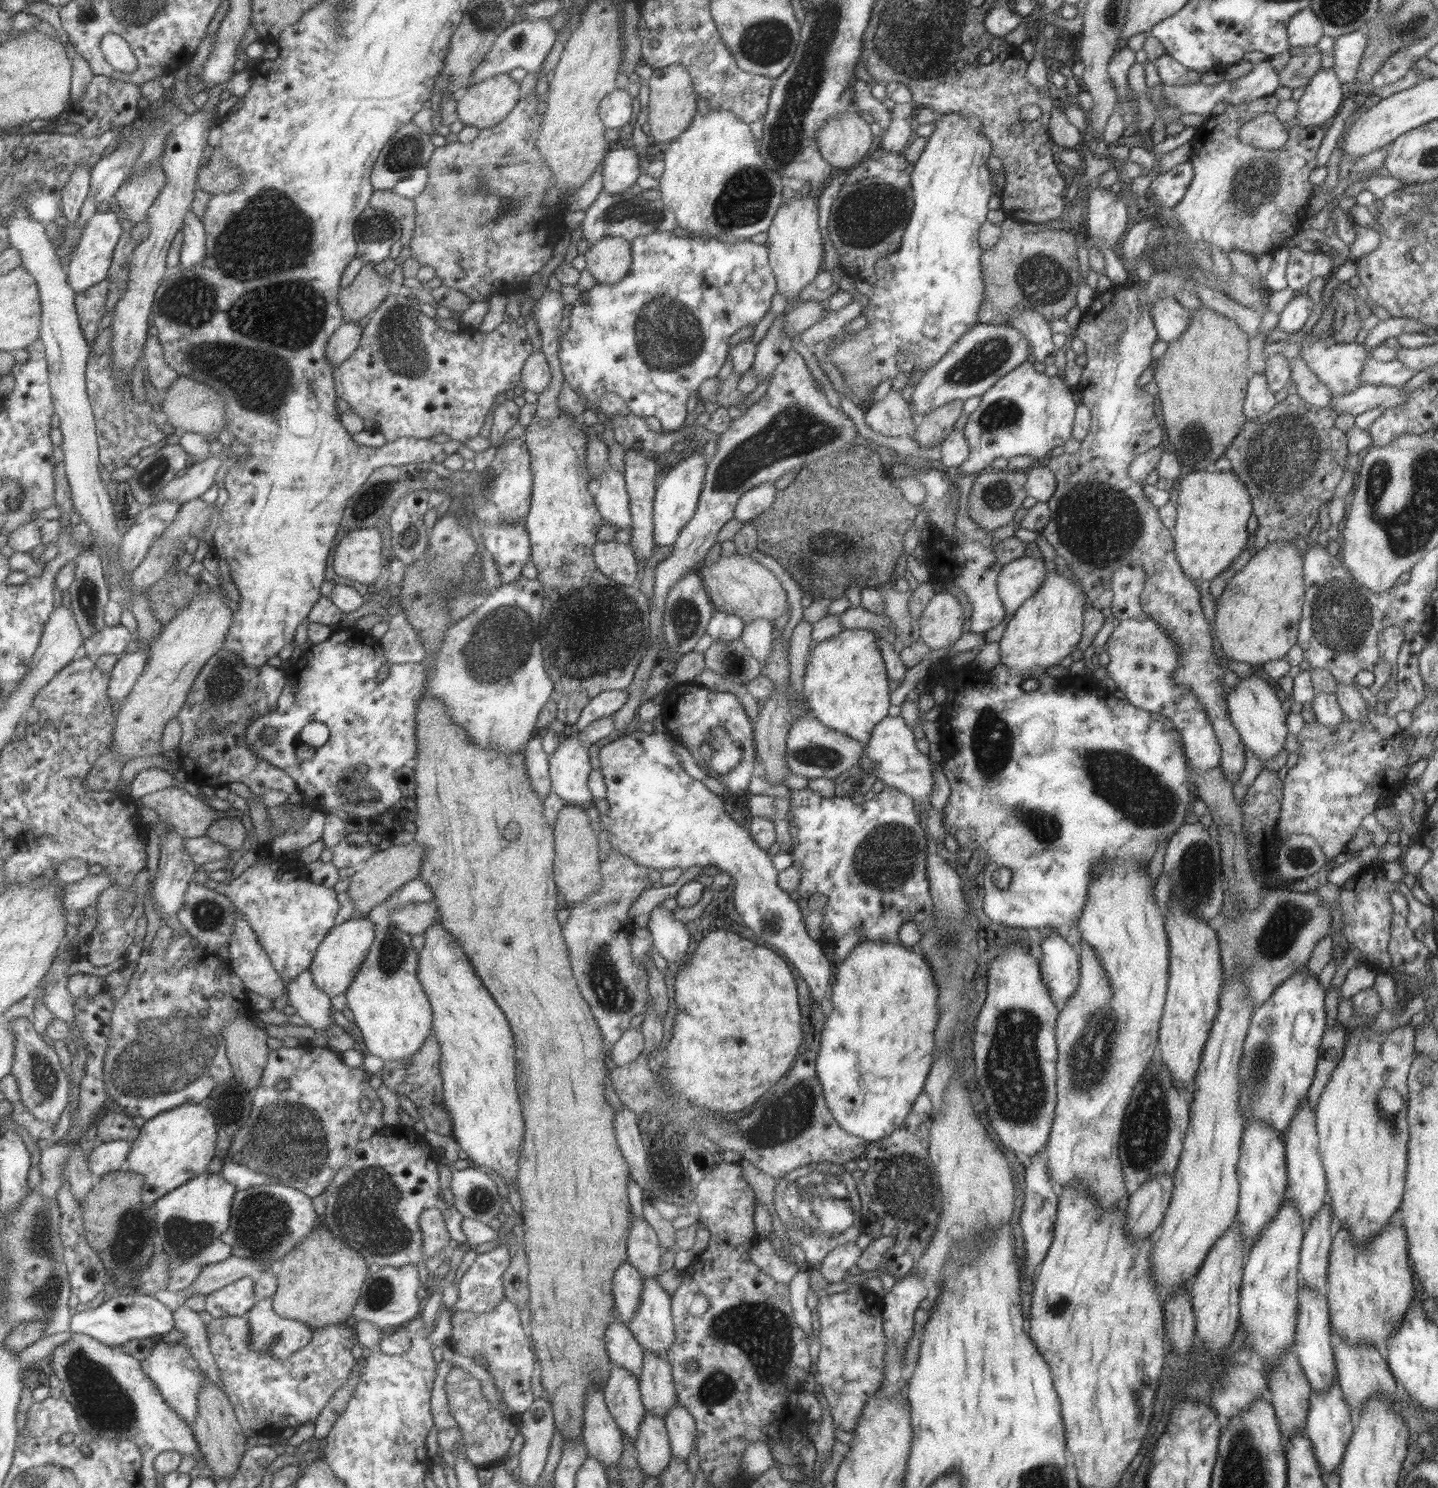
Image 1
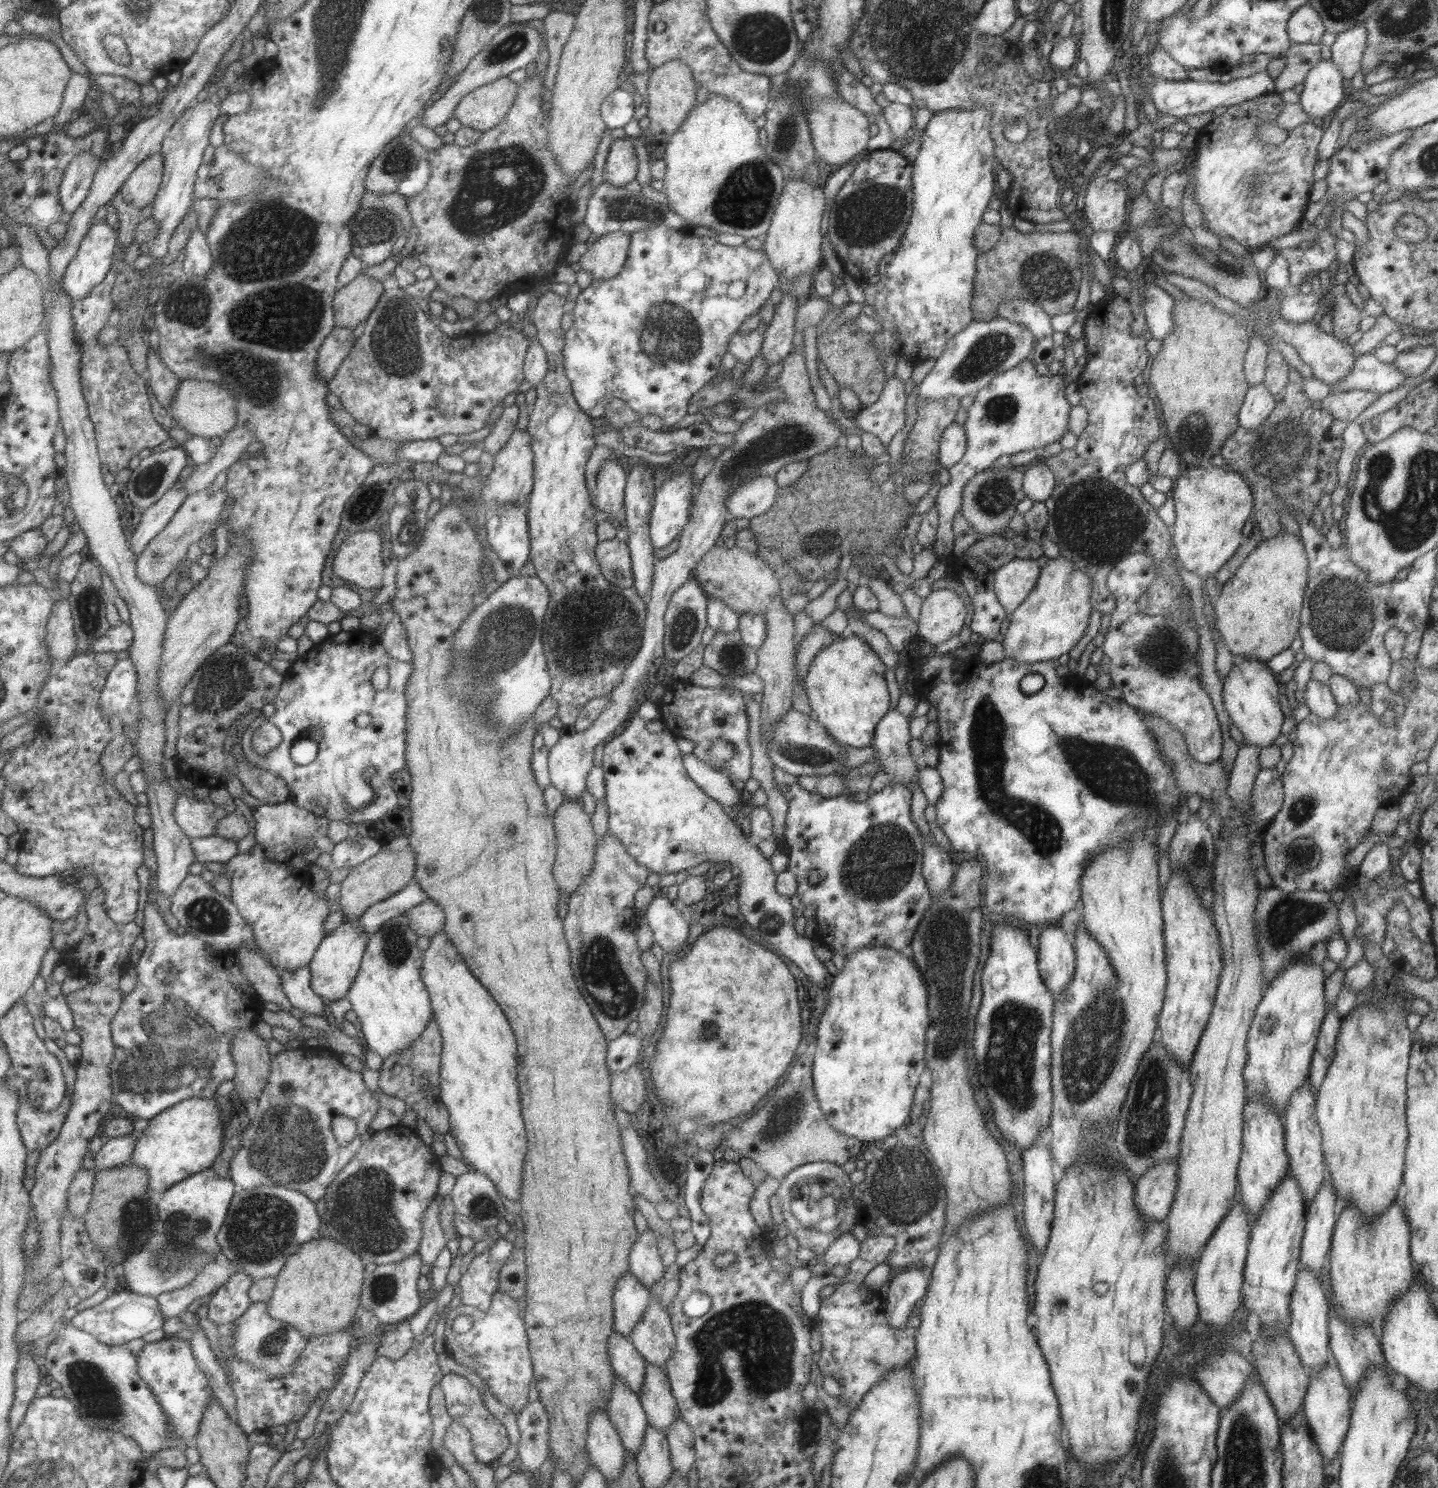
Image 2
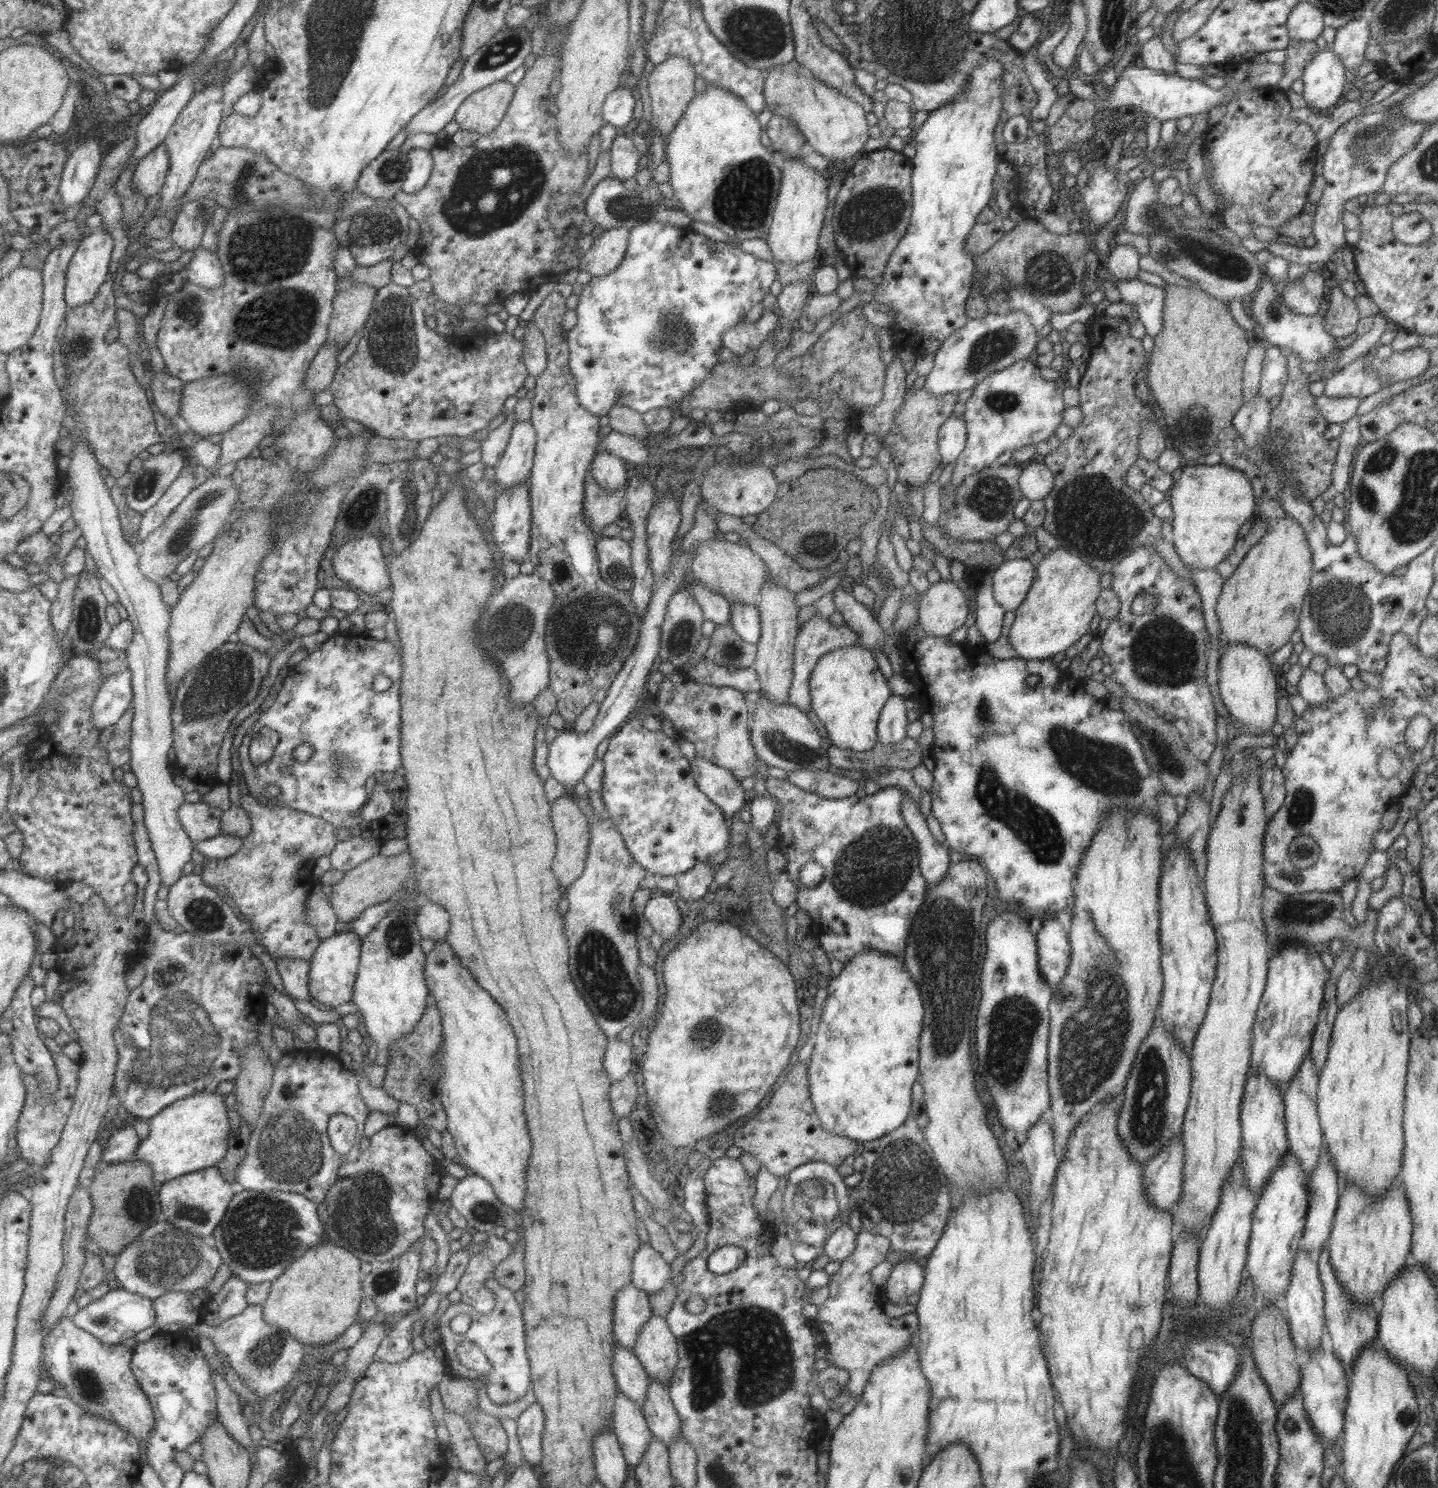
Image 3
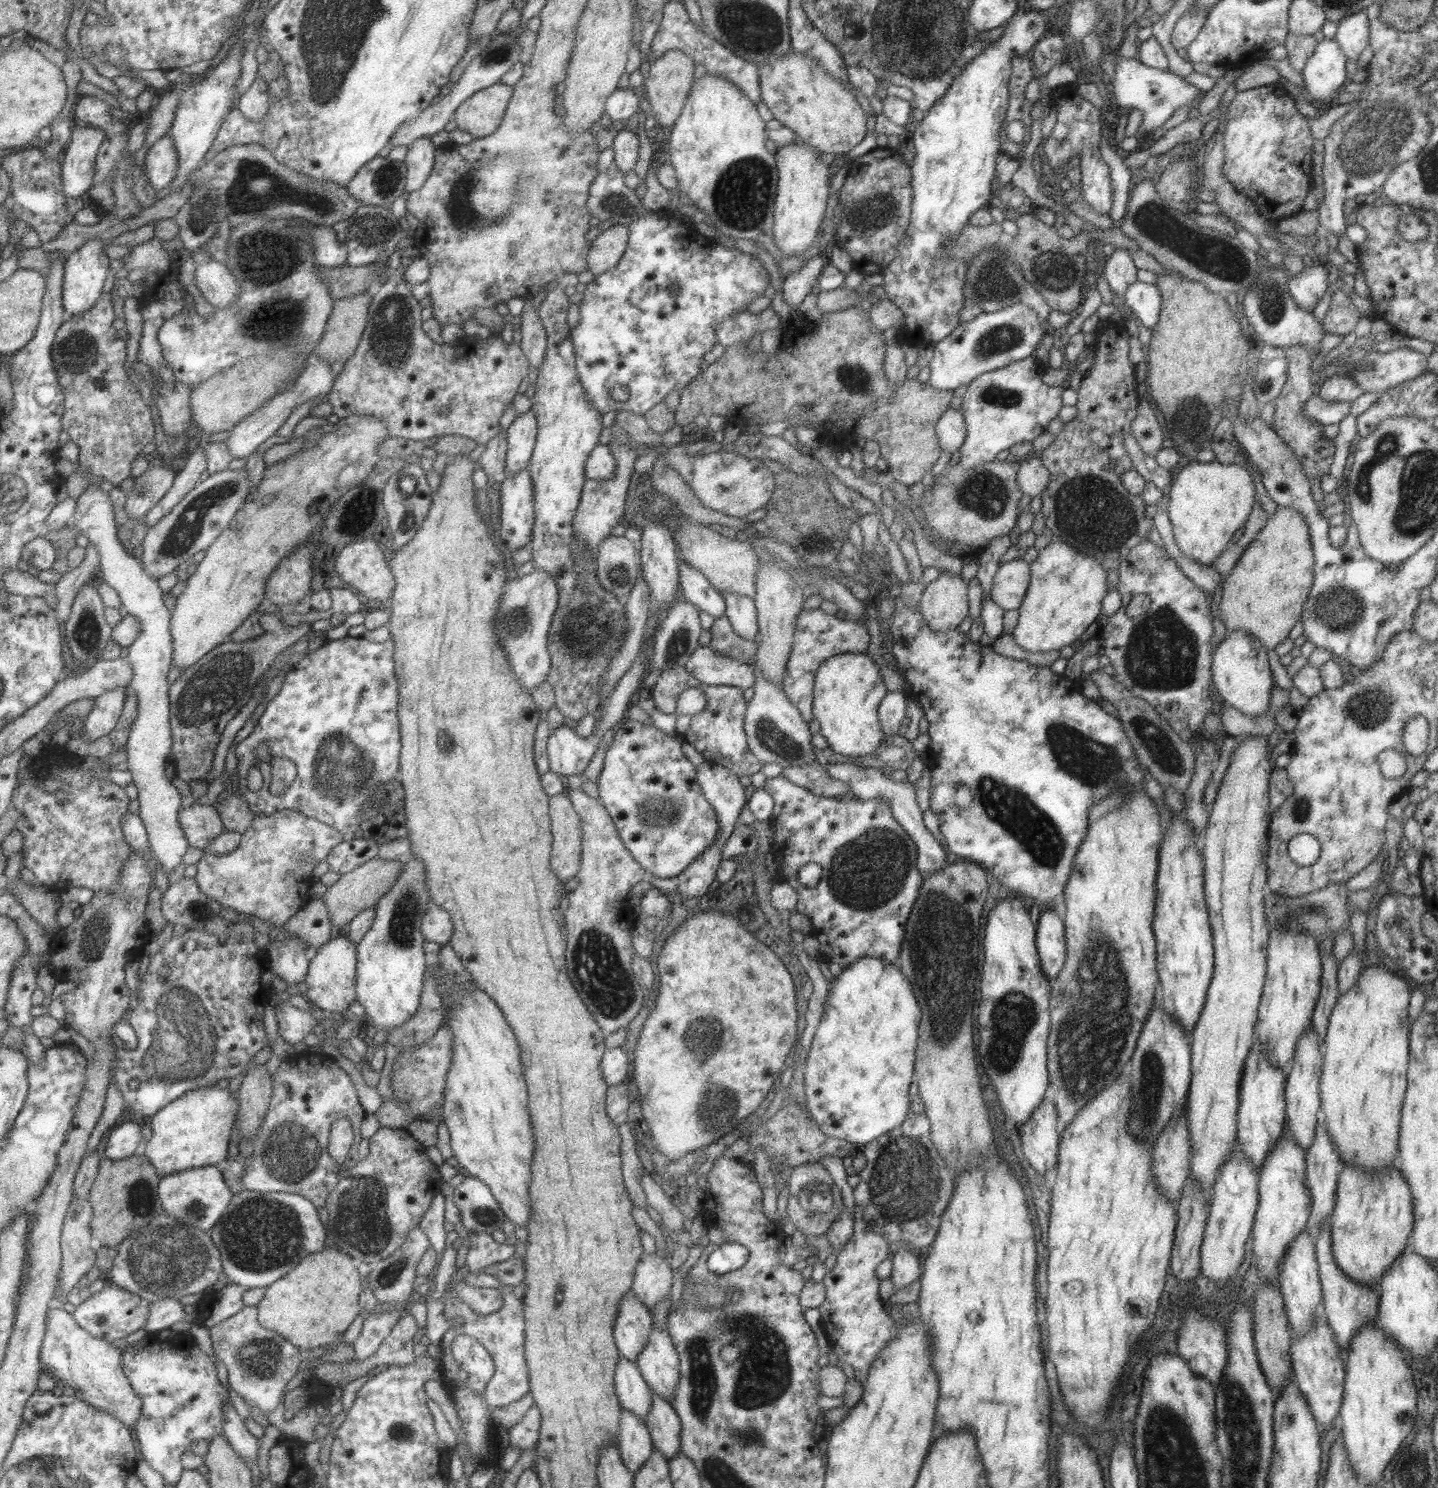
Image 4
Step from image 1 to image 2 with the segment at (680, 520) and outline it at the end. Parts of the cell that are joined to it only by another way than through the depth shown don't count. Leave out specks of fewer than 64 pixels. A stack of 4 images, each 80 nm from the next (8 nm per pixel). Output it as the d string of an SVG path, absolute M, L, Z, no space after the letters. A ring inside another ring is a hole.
M692 469L666 479L654 492L650 510L648 535L653 550L667 546L689 520L689 493L692 485Z

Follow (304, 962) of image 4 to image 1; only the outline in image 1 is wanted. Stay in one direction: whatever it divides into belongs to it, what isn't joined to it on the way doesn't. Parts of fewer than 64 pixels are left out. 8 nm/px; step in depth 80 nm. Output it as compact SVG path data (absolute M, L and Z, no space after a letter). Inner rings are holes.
M308 969L301 971L286 987L288 1005L293 1006L296 1013L314 1031L314 1037L309 1040L309 1044L326 1047L326 1026L337 1020L332 1019L329 997L313 984Z

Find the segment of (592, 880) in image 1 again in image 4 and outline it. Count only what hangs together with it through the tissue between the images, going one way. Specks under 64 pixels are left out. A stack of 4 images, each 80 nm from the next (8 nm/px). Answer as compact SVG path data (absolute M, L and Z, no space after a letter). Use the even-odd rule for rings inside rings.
M564 793L548 797L548 817L552 834L550 869L563 883L579 870L580 820Z

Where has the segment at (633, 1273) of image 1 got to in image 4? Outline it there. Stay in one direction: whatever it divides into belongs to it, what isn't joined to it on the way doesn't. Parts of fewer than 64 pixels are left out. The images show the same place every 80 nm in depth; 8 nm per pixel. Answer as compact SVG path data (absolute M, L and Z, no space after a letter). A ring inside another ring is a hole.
M629 1290L622 1298L613 1323L613 1338L620 1358L636 1362L654 1328L650 1311Z

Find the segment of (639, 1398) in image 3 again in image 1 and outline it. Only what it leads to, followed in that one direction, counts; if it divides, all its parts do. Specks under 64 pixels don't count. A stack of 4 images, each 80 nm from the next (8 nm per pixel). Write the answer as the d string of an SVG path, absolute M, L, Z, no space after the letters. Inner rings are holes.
M615 1313L604 1334L605 1350L612 1366L620 1366L638 1379L644 1352L626 1326Z

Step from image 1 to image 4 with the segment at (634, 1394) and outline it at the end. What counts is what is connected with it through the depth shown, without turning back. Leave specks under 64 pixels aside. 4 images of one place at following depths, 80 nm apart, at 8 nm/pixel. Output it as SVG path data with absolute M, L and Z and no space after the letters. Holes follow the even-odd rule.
M619 1410L619 1434L616 1447L620 1461L627 1470L637 1472L652 1453L653 1445L645 1422L641 1422L634 1414Z

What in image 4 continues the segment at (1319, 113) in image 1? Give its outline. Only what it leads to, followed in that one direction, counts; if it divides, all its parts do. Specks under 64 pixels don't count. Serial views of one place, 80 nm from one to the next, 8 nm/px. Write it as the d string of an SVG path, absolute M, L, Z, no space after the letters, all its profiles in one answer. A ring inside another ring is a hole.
M1334 38L1316 42L1311 56L1307 58L1300 72L1304 95L1315 106L1330 102L1334 104L1336 93L1343 89L1346 56L1341 52L1339 43Z

